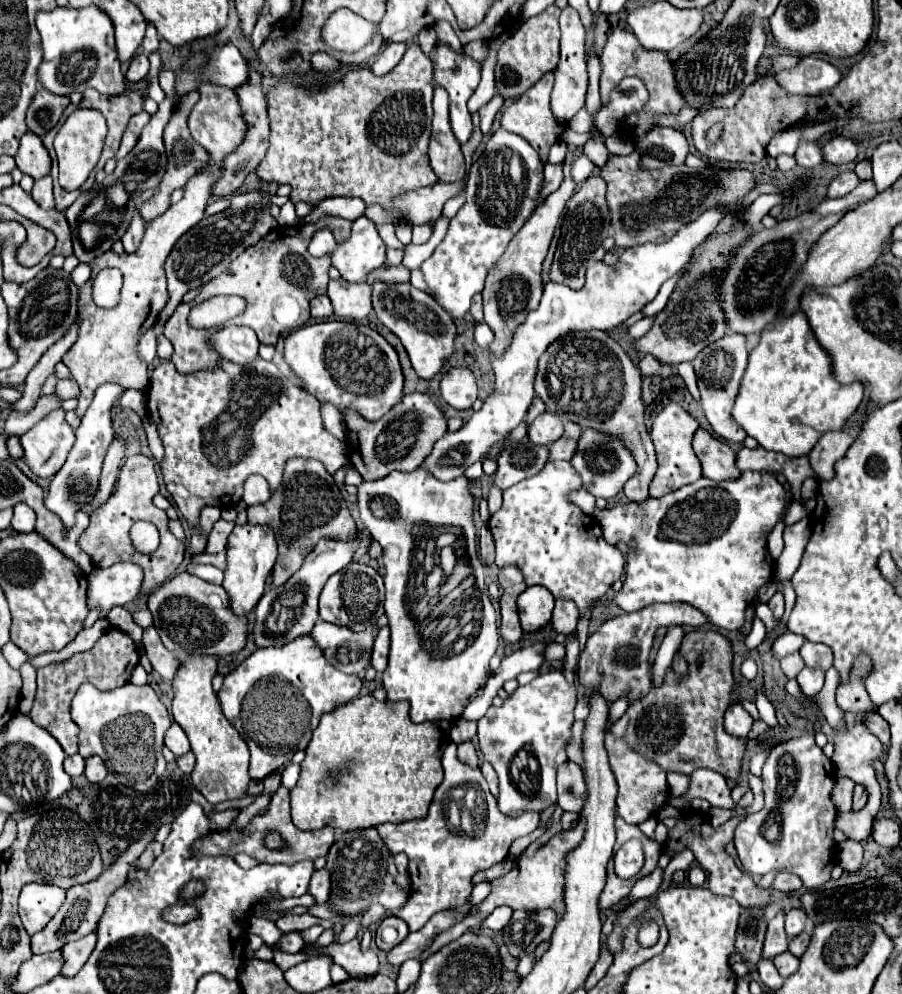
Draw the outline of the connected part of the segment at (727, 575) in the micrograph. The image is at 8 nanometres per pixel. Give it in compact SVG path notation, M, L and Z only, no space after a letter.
M746 470L732 482L714 482L702 476L694 484L662 496L660 500L648 498L644 504L628 502L610 510L596 510L592 494L584 488L574 490L568 498L572 504L578 504L584 514L596 516L600 528L604 528L606 542L624 542L630 548L626 556L626 578L614 598L624 612L636 612L656 602L684 602L706 614L712 626L740 630L746 622L746 608L756 600L758 586L766 584L774 574L774 560L766 548L766 536L786 514L786 490L774 474Z

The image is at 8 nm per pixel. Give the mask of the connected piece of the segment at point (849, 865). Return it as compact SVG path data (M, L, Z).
M844 840L842 844L838 844L838 864L848 870L848 872L856 872L860 868L860 842L856 840Z

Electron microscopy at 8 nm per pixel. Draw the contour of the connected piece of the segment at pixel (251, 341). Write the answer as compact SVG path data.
M224 326L208 338L208 344L220 356L240 364L250 364L258 356L260 346L256 332L246 326Z

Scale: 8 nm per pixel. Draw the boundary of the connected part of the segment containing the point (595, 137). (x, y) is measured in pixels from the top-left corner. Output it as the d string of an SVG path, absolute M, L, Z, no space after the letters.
M592 124L592 136L590 136L588 142L582 146L582 150L584 150L584 154L586 154L598 168L602 168L602 166L608 162L610 154L608 154L608 150L606 150L604 136L596 130L596 124Z

